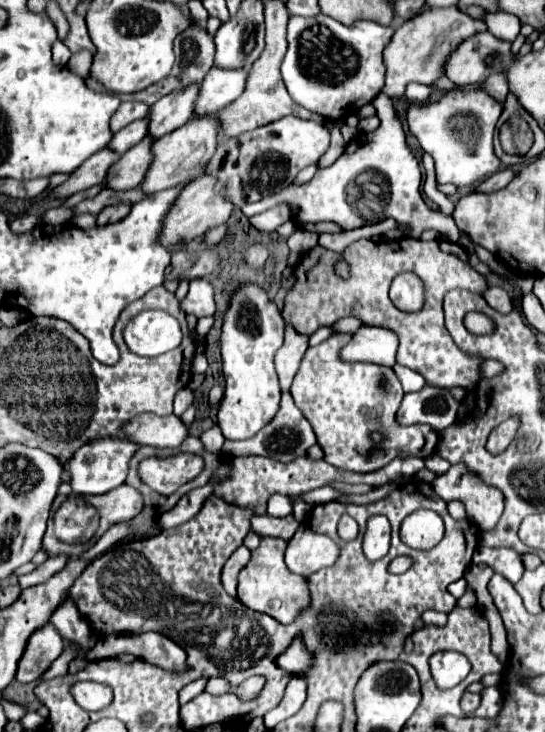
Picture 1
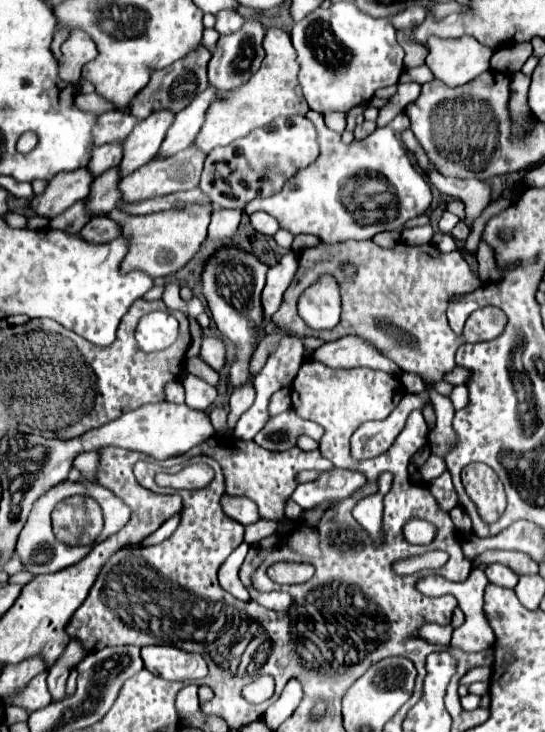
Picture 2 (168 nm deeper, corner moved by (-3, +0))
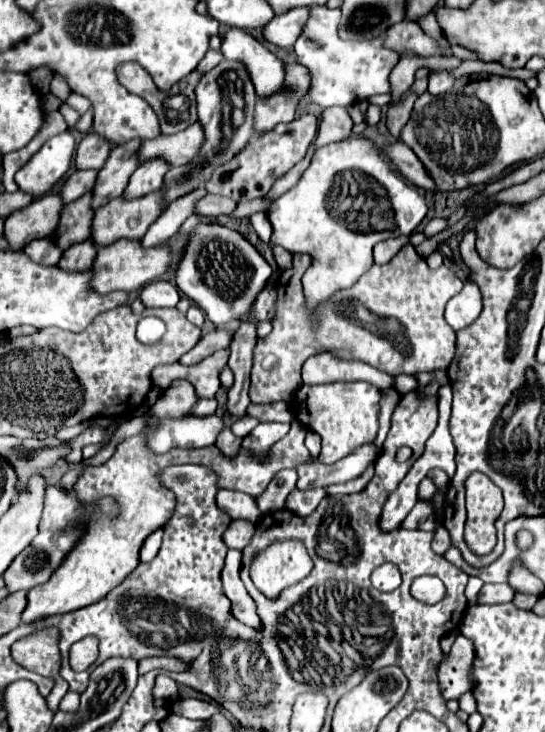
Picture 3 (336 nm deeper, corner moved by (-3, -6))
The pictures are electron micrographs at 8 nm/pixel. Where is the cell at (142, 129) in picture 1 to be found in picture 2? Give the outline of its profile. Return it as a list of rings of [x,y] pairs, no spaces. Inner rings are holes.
[[[103,145],[103,147],[95,147],[91,151],[89,163],[87,163],[87,171],[91,173],[91,177],[99,177],[101,173],[105,173],[111,167],[117,167],[121,161],[121,145]]]

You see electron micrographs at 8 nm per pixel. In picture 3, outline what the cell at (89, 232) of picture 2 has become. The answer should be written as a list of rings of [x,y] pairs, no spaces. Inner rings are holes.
[[[87,239],[83,243],[75,243],[63,251],[59,265],[63,269],[71,269],[71,271],[87,271],[95,263],[97,251],[99,251],[99,245],[93,239]]]

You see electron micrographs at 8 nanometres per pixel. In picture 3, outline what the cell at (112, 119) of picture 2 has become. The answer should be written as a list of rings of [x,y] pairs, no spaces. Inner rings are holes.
[[[89,131],[79,147],[75,165],[77,169],[101,169],[111,153],[111,141],[105,141],[97,131]]]

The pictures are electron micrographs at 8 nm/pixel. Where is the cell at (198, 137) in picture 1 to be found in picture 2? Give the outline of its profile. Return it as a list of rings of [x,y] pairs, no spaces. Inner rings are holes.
[[[187,147],[185,151],[181,151],[169,159],[153,159],[147,165],[143,165],[141,169],[137,169],[135,173],[131,173],[129,177],[123,177],[123,181],[119,183],[121,201],[123,203],[129,203],[129,201],[139,203],[139,201],[151,199],[155,195],[169,195],[169,193],[177,193],[177,191],[195,189],[199,185],[203,161],[205,161],[205,155],[193,147]]]

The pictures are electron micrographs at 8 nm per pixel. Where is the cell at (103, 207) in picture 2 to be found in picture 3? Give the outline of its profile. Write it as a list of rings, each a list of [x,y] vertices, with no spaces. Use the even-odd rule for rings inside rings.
[[[85,193],[81,199],[69,203],[69,207],[65,205],[59,227],[55,231],[55,239],[61,249],[67,249],[73,243],[91,237],[91,221],[95,215],[91,201],[93,201],[93,193]]]

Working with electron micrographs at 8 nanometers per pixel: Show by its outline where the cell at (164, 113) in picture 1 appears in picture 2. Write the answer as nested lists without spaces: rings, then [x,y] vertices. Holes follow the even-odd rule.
[[[153,113],[153,117],[147,117],[133,127],[129,137],[121,145],[123,159],[119,163],[119,177],[127,177],[129,173],[133,173],[157,155],[171,123],[171,113]]]

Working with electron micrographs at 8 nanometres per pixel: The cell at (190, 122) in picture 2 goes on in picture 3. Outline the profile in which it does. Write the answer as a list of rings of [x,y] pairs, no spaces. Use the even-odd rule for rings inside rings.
[[[153,157],[141,163],[141,167],[131,175],[131,183],[125,189],[127,199],[135,199],[139,195],[147,195],[161,187],[165,173],[171,169],[169,161],[163,157]]]

